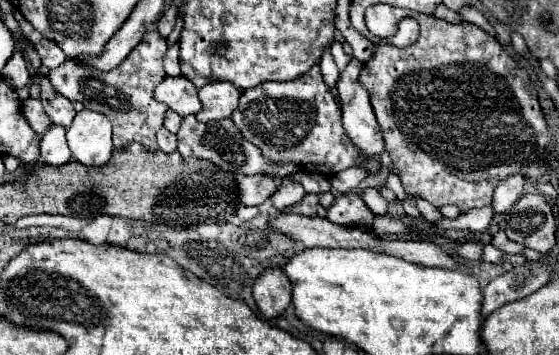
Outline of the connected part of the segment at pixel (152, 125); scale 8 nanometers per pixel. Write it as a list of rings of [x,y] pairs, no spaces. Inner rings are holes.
[[[152,30],[142,36],[142,42],[126,56],[126,60],[118,68],[110,72],[100,72],[96,68],[76,64],[74,60],[66,60],[60,68],[50,70],[50,82],[54,90],[66,96],[68,100],[72,102],[78,100],[84,104],[84,108],[106,114],[114,126],[112,140],[116,148],[122,148],[130,142],[138,142],[146,150],[156,152],[158,150],[156,130],[162,126],[164,112],[168,110],[168,106],[156,102],[152,92],[160,84],[160,80],[166,78],[162,66],[162,58],[166,50],[168,50],[166,40],[156,30]],[[112,88],[116,90],[116,94],[112,94]]]

